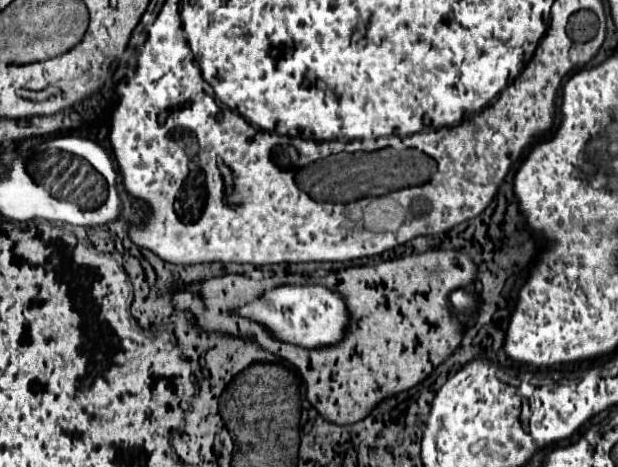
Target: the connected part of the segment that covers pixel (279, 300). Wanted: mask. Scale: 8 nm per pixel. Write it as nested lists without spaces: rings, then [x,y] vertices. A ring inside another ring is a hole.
[[[280,286],[270,290],[264,298],[250,302],[242,308],[244,316],[252,316],[262,322],[276,338],[306,348],[326,346],[338,342],[342,330],[348,324],[348,310],[342,296],[322,286]]]

